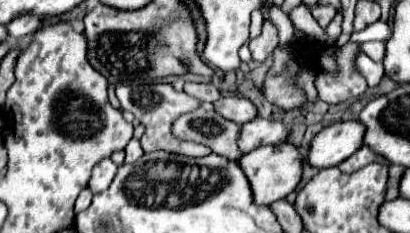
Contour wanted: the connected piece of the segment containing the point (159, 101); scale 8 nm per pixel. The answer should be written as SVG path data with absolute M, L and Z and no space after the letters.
M143 82L143 84L117 84L115 88L117 98L121 102L121 108L131 112L143 126L145 126L145 134L141 138L141 146L145 152L155 152L155 150L165 150L165 152L173 152L173 154L183 154L183 156L205 156L211 150L207 146L199 146L195 142L187 142L187 140L179 140L177 136L173 136L173 122L191 110L197 110L201 106L201 102L185 92L177 92L171 84L165 82Z

